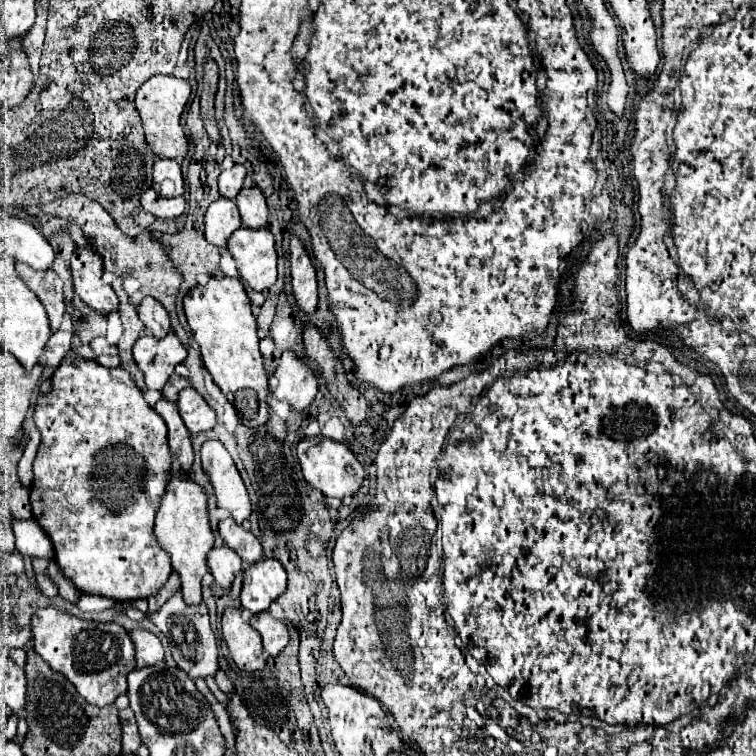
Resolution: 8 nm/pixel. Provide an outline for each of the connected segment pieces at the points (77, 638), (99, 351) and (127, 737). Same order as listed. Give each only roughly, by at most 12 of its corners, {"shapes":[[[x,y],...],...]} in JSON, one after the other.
{"shapes":[[[54,608],[32,618],[34,650],[86,702],[112,704],[136,668],[118,624]],[[104,338],[90,342],[96,356],[116,354],[116,346],[110,346]],[[120,710],[122,752],[136,754],[140,734],[134,712]]]}

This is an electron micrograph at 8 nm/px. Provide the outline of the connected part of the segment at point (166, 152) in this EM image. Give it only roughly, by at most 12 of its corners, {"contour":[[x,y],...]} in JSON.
{"contour":[[152,76],[136,92],[146,144],[184,158],[190,82]]}

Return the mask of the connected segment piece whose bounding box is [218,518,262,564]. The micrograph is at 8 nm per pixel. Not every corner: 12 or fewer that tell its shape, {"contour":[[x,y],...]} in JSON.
{"contour":[[234,518],[220,520],[218,532],[246,564],[260,560],[262,544]]}

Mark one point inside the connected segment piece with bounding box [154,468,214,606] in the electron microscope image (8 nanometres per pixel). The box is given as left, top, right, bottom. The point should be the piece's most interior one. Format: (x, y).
(182, 530)

